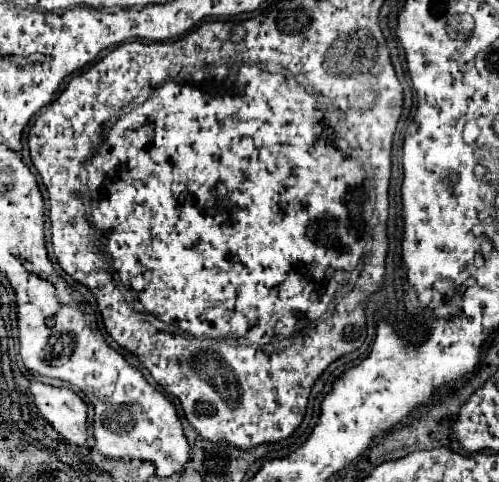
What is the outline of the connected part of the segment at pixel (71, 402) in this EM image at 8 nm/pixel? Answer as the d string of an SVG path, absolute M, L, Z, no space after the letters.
M31 383L37 413L47 419L69 443L87 445L87 405L69 387Z

